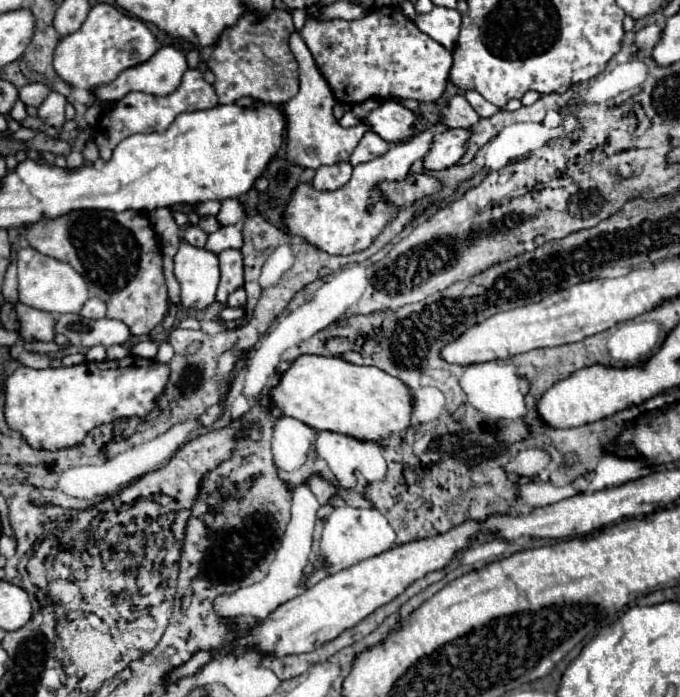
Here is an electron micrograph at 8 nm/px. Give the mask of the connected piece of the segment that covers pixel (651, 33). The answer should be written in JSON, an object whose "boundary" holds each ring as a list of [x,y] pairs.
{"boundary":[[[650,24],[650,26],[644,26],[642,30],[636,32],[634,42],[636,42],[636,46],[638,46],[640,52],[648,54],[658,44],[658,38],[662,38],[662,26]]]}

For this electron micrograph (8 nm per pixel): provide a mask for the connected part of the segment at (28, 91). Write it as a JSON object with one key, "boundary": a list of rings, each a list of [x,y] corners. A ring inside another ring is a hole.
{"boundary":[[[26,84],[20,88],[20,100],[26,104],[26,106],[34,106],[38,108],[44,98],[50,94],[50,88],[48,86],[42,86],[42,84]]]}

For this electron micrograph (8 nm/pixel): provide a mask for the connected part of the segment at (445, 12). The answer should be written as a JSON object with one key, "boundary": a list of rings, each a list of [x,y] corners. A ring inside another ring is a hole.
{"boundary":[[[434,6],[432,12],[428,14],[418,14],[414,18],[414,24],[428,34],[432,40],[436,40],[438,44],[442,44],[446,50],[454,50],[456,42],[458,42],[458,34],[460,34],[460,26],[462,26],[462,18],[456,10],[450,8],[442,8],[442,6]]]}

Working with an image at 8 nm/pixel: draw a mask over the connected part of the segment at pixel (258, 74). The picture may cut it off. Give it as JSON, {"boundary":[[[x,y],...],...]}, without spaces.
{"boundary":[[[280,8],[270,10],[266,16],[258,16],[256,12],[244,14],[236,26],[226,28],[208,60],[208,68],[216,76],[214,90],[218,104],[234,104],[242,96],[270,104],[286,104],[294,98],[298,94],[298,62],[288,46],[292,30],[290,12]]]}

